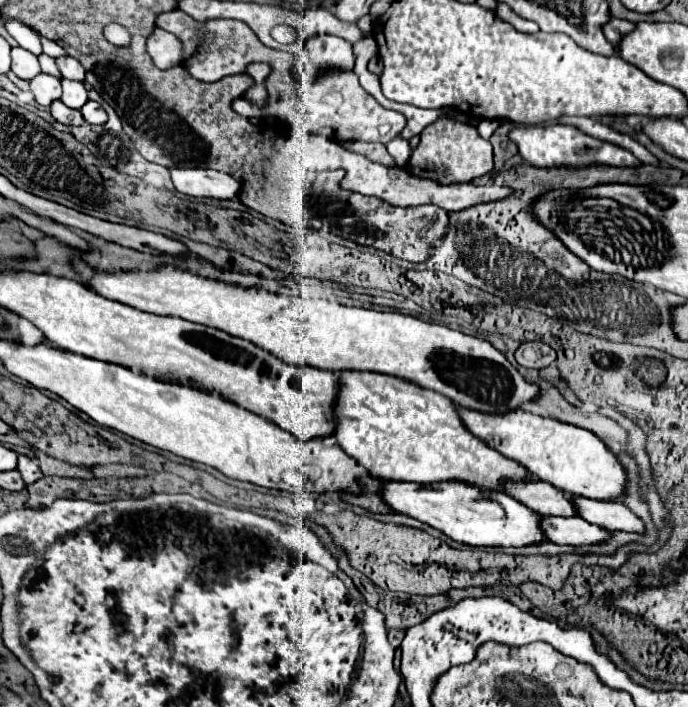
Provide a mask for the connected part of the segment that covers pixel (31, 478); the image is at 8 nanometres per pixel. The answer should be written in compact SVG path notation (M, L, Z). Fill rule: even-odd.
M22 454L18 456L18 472L22 474L22 480L26 484L32 484L32 482L36 482L36 480L40 480L44 476L40 466L38 466L38 462L34 458L22 456Z

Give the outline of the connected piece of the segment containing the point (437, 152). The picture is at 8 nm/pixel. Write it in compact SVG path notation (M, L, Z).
M440 118L434 124L426 126L420 134L420 144L414 148L408 160L408 172L420 178L436 180L440 184L452 182L470 182L476 176L482 176L494 168L492 164L492 146L488 140L480 138L476 126L462 124L452 118Z

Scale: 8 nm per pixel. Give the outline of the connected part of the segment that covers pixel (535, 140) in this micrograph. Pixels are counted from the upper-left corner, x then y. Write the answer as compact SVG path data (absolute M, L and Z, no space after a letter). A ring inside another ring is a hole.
M548 124L548 126L528 126L512 128L510 138L518 144L522 158L534 166L586 166L586 164L610 164L610 166L638 166L640 162L620 146L596 140L578 132L572 126Z

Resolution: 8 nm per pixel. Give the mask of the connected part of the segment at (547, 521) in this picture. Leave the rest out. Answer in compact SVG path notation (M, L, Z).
M542 516L540 528L546 536L546 540L552 540L556 544L596 544L608 538L608 532L582 520L580 516Z

